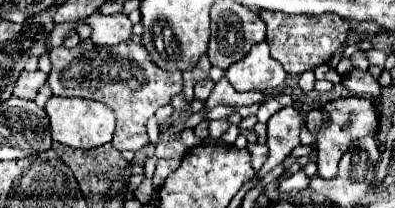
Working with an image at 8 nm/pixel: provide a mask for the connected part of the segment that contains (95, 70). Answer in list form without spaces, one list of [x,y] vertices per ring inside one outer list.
[[[124,41],[114,47],[102,47],[102,57],[90,57],[88,53],[76,55],[72,49],[54,47],[50,49],[52,71],[48,75],[48,85],[54,95],[60,97],[82,97],[108,105],[116,115],[116,131],[112,145],[118,151],[140,151],[148,145],[146,121],[154,115],[154,111],[162,105],[170,105],[172,95],[182,93],[182,73],[164,71],[154,65],[150,53],[142,43]]]

